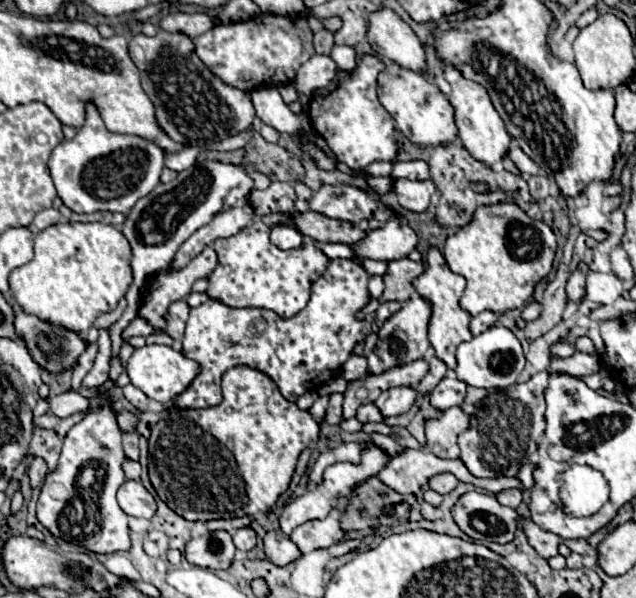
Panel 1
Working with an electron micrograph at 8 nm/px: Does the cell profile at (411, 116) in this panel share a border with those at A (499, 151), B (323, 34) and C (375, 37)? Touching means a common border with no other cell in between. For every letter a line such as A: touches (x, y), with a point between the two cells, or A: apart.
A: touches (454, 113)
B: apart
C: touches (404, 68)

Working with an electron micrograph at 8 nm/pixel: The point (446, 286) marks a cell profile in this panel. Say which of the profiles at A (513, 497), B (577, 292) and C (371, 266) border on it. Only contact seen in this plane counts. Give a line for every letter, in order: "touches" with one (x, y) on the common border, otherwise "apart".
A: apart
B: apart
C: apart

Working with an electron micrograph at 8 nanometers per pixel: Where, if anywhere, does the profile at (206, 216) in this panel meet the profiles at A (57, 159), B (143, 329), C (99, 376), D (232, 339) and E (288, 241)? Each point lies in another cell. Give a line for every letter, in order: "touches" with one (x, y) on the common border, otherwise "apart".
A: touches (143, 196)
B: touches (125, 328)
C: touches (110, 341)
D: apart
E: apart

